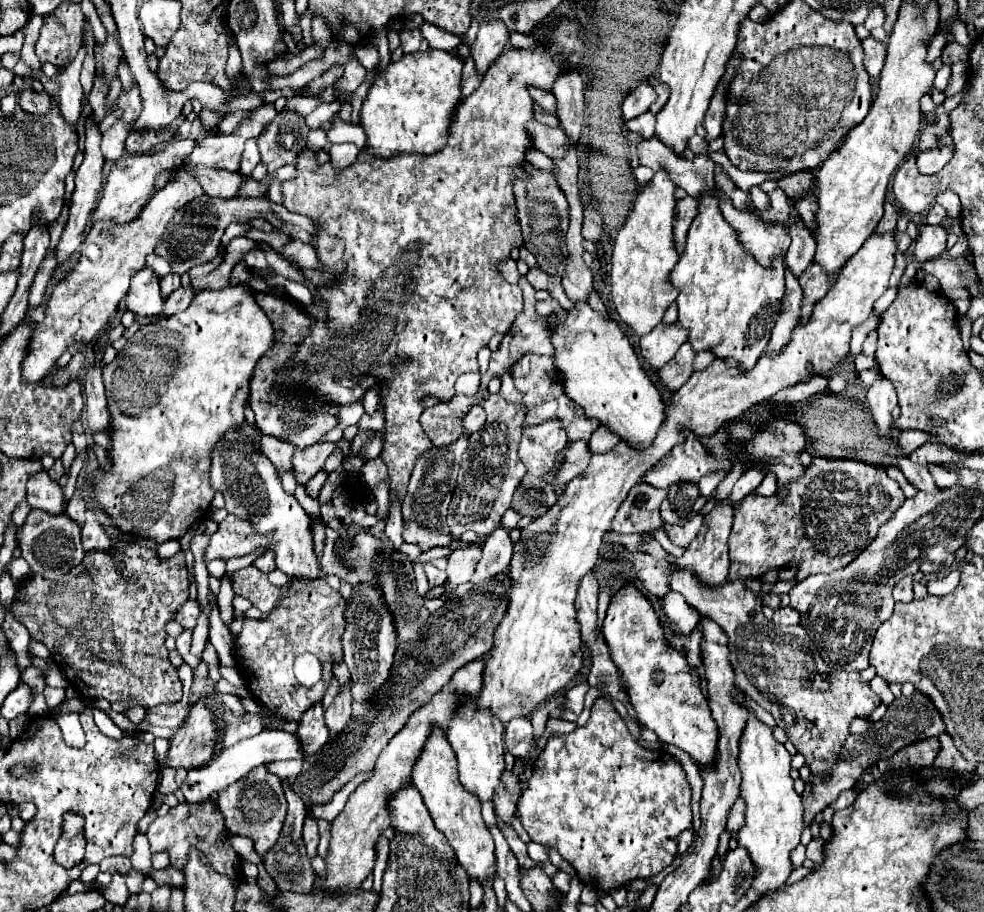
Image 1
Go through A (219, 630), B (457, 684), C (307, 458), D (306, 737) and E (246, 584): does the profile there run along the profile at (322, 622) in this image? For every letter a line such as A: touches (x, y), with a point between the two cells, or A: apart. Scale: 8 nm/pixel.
A: touches (233, 651)
B: apart
C: apart
D: touches (309, 708)
E: touches (275, 604)

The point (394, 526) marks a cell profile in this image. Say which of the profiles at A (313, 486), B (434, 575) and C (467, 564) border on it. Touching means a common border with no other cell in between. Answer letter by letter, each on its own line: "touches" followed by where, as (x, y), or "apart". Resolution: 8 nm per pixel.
A: apart
B: apart
C: apart

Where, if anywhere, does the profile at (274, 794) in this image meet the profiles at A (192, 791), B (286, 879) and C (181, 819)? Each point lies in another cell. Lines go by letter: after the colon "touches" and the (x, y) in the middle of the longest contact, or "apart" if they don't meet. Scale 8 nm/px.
A: touches (239, 778)
B: touches (283, 822)
C: touches (223, 818)

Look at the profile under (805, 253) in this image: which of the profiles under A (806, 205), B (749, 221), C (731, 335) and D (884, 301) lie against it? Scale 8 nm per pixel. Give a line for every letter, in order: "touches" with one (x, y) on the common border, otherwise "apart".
A: touches (809, 229)
B: touches (790, 242)
C: touches (784, 262)
D: apart

